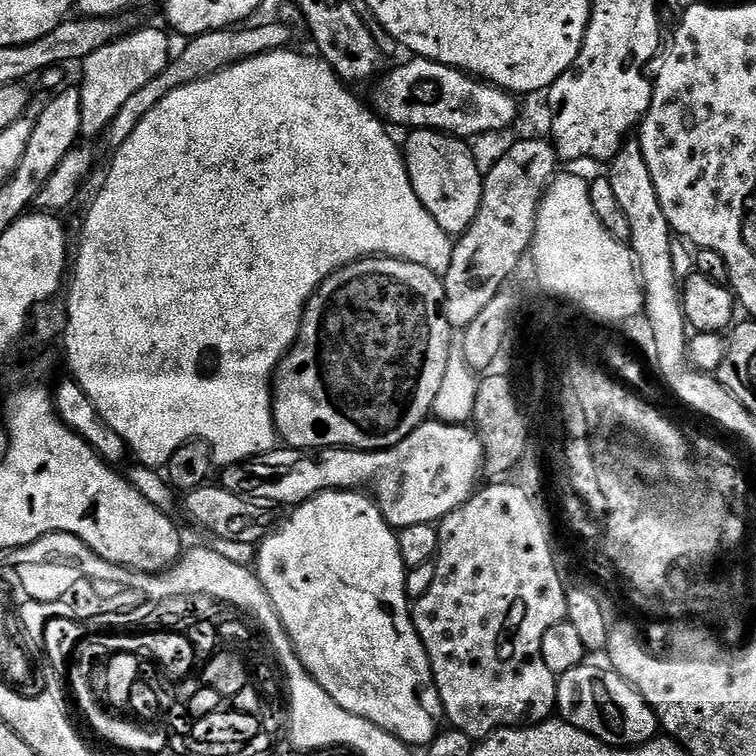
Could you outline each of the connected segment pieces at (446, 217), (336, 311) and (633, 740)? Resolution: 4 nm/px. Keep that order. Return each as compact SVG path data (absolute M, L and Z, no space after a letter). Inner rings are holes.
M418 128L407 133L408 136L402 140L402 151L404 153L404 165L408 171L410 182L414 186L414 194L426 206L426 210L442 226L442 230L453 238L458 238L474 222L478 214L478 206L482 202L482 190L484 189L485 173L480 172L472 152L467 148L465 141L458 136L449 136L446 132L435 132L429 128Z
M390 256L356 260L327 276L316 288L316 293L308 299L304 317L300 319L300 333L274 373L274 383L270 389L277 437L289 448L356 448L360 452L379 452L381 448L392 448L402 442L402 438L409 436L418 425L432 416L434 398L438 398L438 390L442 386L442 374L446 374L446 362L454 350L454 331L444 317L443 303L444 281L437 273L426 270L426 266L394 260Z
M585 662L574 670L559 673L556 682L559 719L614 748L638 748L657 739L658 721L646 698L642 698L642 694L616 672L604 668L595 668L591 662Z

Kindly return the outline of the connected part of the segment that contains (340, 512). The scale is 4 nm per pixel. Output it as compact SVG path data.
M353 490L351 492L319 492L314 498L310 498L305 504L297 504L291 509L288 521L275 530L269 531L268 535L260 541L254 571L260 577L260 584L266 590L266 594L272 603L271 609L284 627L283 635L290 645L291 651L299 658L300 664L313 680L342 706L342 710L350 710L350 714L358 714L374 726L391 732L406 746L420 744L426 746L442 731L444 720L444 707L442 698L436 689L436 683L432 677L432 663L424 649L424 643L418 638L416 627L412 621L412 609L406 590L406 569L402 562L402 554L398 554L398 542L396 532L384 520L375 499L367 491Z

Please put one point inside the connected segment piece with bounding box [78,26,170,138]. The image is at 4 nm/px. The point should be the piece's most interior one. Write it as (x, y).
(110, 75)

